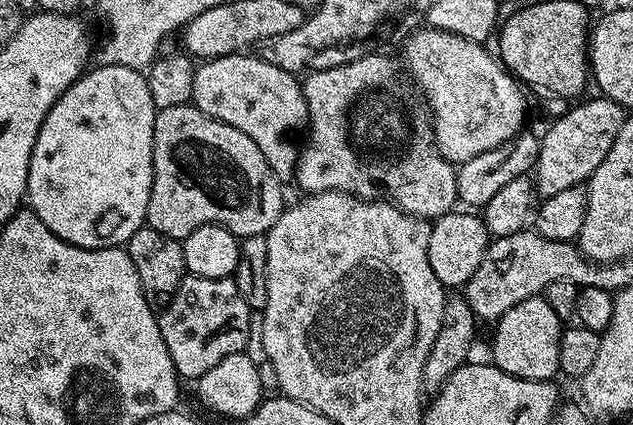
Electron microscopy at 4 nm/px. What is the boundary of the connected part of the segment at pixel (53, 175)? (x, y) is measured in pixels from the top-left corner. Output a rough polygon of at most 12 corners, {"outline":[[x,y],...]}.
{"outline":[[100,64],[53,103],[26,204],[65,243],[144,228],[156,108]]}

